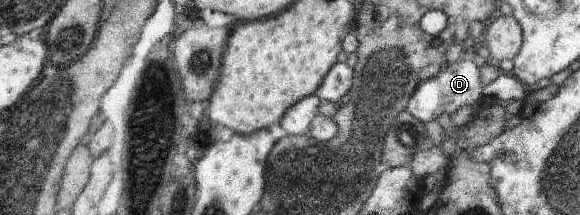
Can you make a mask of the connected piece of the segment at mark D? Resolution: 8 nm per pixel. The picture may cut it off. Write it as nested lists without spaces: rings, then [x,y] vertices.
[[[466,55],[458,62],[446,64],[437,77],[420,83],[411,94],[407,111],[420,122],[426,123],[438,119],[444,112],[452,116],[459,108],[478,102],[483,95],[479,67]]]

